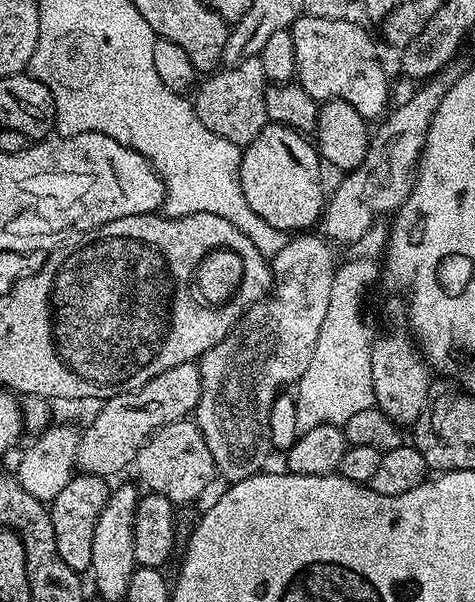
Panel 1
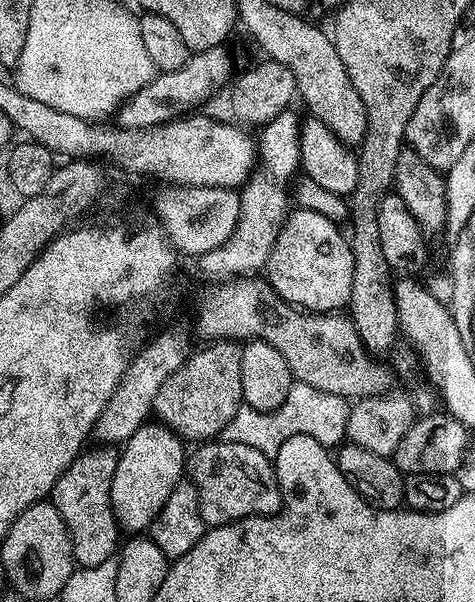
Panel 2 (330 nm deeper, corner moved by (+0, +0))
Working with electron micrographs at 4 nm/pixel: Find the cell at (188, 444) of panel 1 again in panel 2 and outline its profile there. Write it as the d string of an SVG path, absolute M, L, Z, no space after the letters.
M226 439L219 442L204 442L197 448L200 449L190 456L190 483L198 490L202 518L208 528L233 524L236 520L246 520L251 516L275 516L280 511L282 507L280 483L276 480L276 469L269 457L263 456L256 448L235 444L233 440Z

